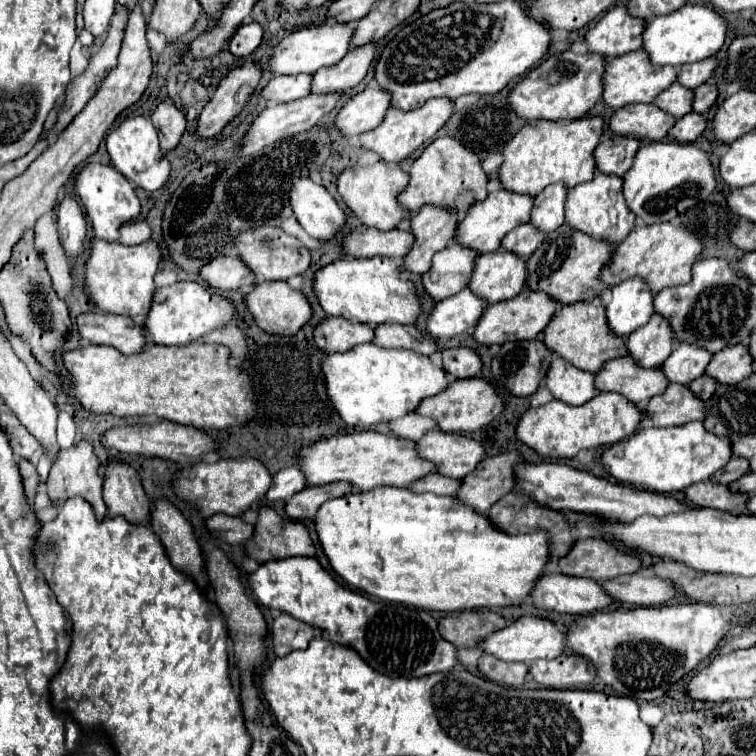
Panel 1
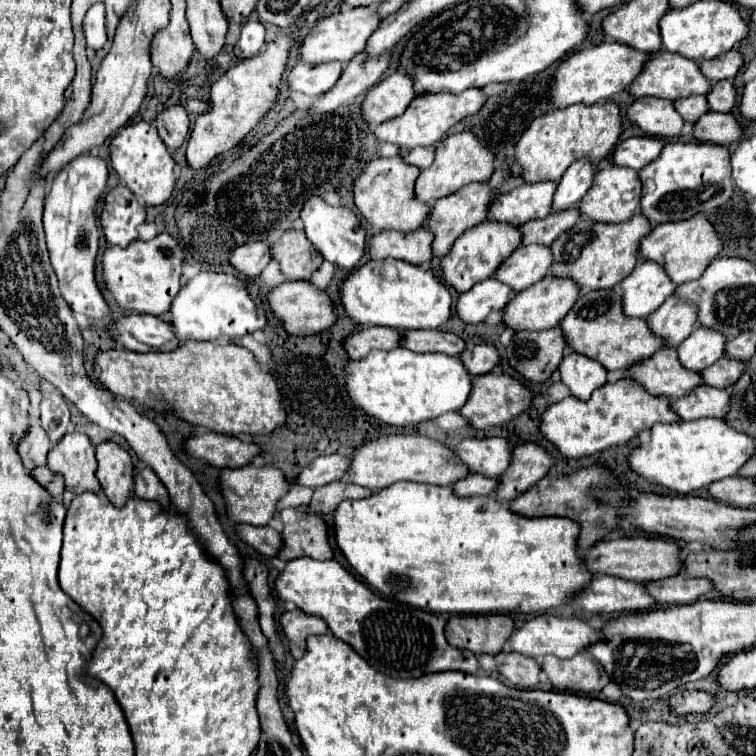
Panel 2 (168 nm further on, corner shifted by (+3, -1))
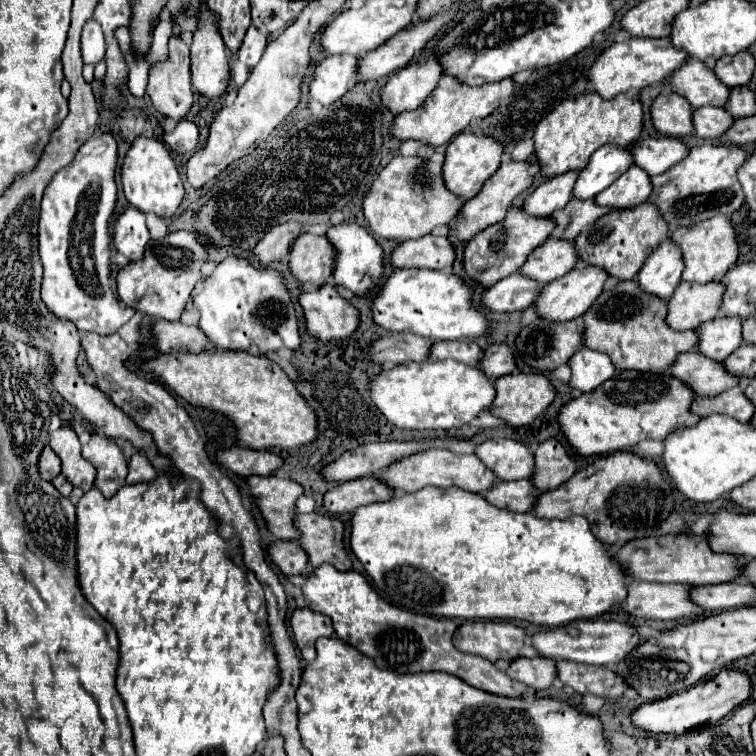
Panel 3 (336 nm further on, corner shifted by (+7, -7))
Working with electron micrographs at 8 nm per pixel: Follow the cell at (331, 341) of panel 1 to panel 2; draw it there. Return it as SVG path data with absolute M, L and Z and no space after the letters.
M363 326L359 332L349 336L349 344L345 350L351 360L359 360L365 358L365 354L369 354L373 348L379 350L397 348L399 338L401 334L397 330L383 328L383 326Z

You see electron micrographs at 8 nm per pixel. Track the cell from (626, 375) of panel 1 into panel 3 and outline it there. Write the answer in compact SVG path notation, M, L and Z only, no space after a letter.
M695 350L683 352L669 368L669 374L689 384L697 396L717 396L743 382L743 378L729 374L721 362L701 356Z

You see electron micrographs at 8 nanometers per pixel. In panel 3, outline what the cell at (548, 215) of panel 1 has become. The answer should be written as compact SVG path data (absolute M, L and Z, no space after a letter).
M617 144L601 146L591 156L587 168L579 170L573 196L583 200L595 198L601 190L611 186L633 164L633 156L629 152L631 146L617 146Z

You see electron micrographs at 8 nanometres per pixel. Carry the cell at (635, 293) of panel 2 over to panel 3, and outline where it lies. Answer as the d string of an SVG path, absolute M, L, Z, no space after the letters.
M665 238L645 260L637 278L645 292L669 300L669 296L675 292L675 286L681 282L683 268L685 264L681 248L677 248L671 238Z

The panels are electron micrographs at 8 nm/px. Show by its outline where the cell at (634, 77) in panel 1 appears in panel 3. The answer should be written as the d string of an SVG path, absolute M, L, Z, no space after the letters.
M689 58L679 72L667 80L673 90L685 96L695 108L701 106L725 106L731 88L727 88L713 70L709 70L701 60Z

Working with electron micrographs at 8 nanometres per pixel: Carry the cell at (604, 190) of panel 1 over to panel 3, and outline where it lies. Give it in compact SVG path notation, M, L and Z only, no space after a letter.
M631 166L629 172L621 174L609 188L595 196L597 204L611 206L611 208L633 208L635 204L643 204L653 192L651 176L639 168Z

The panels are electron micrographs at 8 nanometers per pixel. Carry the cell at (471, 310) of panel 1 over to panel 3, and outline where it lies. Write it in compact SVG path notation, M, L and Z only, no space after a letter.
M513 274L491 286L483 296L483 306L495 312L513 312L529 308L541 294L541 284L529 276Z

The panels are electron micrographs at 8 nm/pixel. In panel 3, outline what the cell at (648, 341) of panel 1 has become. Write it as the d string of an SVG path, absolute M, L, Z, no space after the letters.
M681 282L669 298L667 324L675 330L693 330L717 318L725 286L721 282Z

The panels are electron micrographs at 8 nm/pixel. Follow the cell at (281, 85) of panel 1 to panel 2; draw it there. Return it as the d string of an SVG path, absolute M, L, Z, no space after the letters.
M329 62L321 66L309 66L309 64L297 64L287 78L287 88L293 92L303 92L307 96L321 96L325 94L341 76L343 64L341 62Z

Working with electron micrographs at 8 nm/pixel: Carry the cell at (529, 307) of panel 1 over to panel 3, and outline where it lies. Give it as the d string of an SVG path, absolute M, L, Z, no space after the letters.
M587 264L577 266L575 270L571 270L563 278L557 278L557 280L549 282L541 290L541 294L537 296L533 306L539 310L539 316L545 316L547 320L573 320L573 318L579 318L591 308L591 304L603 292L603 286L605 286L607 278L609 278L609 274L605 270L601 270L599 266L587 266Z

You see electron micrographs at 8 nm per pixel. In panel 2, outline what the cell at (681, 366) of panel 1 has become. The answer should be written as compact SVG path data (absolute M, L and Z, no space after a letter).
M699 326L685 342L681 342L681 346L677 348L677 354L685 370L701 372L723 356L723 348L725 348L723 334L717 334L715 330L705 330Z

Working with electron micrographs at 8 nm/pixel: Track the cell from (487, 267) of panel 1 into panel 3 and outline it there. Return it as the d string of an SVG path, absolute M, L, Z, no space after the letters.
M549 238L545 244L535 248L529 260L519 270L531 278L537 278L541 284L549 284L555 278L565 276L579 264L579 252L573 242Z

